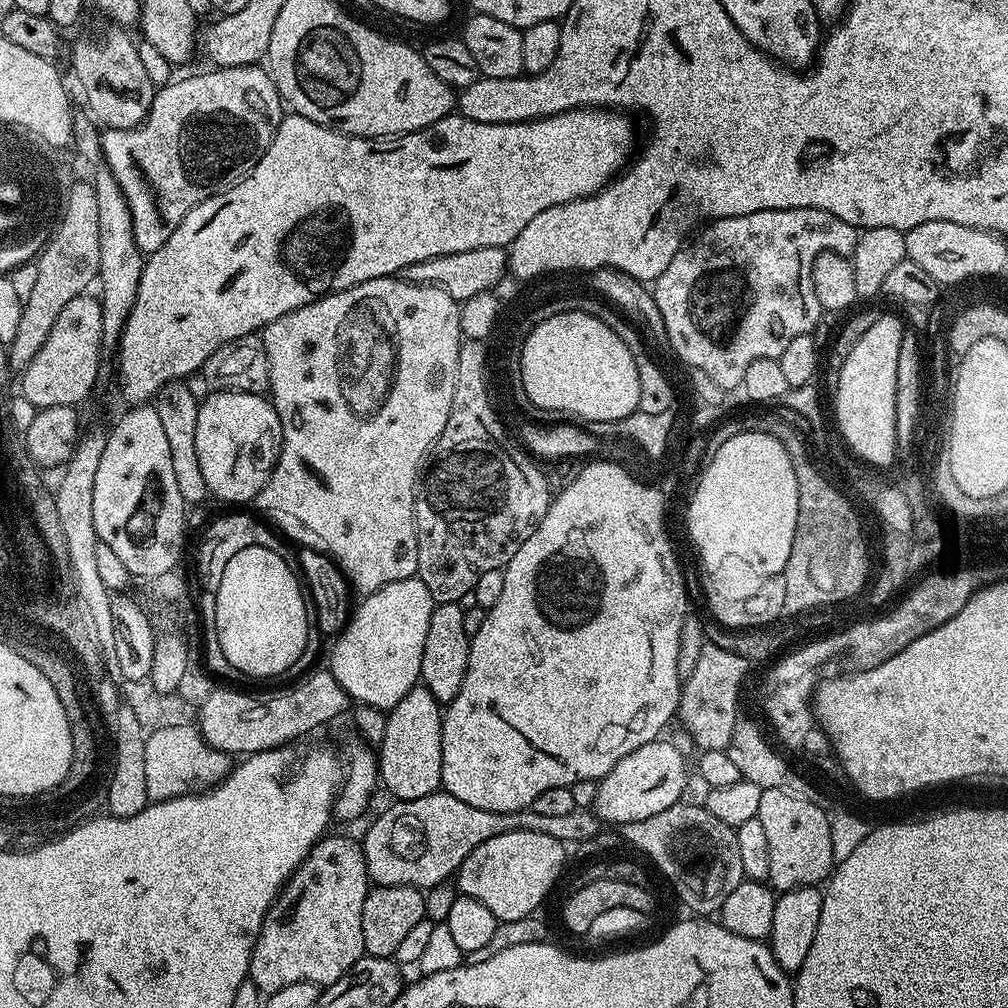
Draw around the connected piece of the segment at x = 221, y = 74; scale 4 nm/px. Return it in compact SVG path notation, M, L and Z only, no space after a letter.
M247 64L233 68L213 67L211 71L201 76L184 76L181 80L176 78L157 87L150 110L138 127L104 128L100 137L103 163L114 174L130 206L134 242L138 242L145 254L158 251L194 206L251 176L254 165L272 145L276 125L286 115L286 104L267 67Z

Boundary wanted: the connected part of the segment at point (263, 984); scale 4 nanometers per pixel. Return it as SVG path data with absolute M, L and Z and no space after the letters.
M324 835L312 847L308 857L280 889L279 896L268 909L248 963L248 975L261 993L282 990L282 986L291 986L294 982L310 982L321 986L333 984L365 955L362 942L362 902L366 902L370 881L364 850L359 839L332 835Z

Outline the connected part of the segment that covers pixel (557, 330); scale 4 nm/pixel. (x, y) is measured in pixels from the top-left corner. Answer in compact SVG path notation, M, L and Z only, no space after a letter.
M568 312L568 313L556 313L552 318L547 318L544 322L538 322L536 326L532 328L532 332L529 333L524 339L524 345L521 348L521 380L522 386L525 388L525 397L535 406L545 407L547 409L555 410L568 410L571 414L574 414L581 421L587 422L589 420L618 420L626 418L632 412L635 412L639 406L638 394L639 394L639 382L638 382L638 369L634 364L634 357L630 354L630 350L626 348L624 342L610 326L598 319L598 317L591 316L588 313L582 312Z

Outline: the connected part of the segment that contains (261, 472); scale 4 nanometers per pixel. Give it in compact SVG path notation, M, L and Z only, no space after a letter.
M213 390L200 401L196 431L198 466L202 466L209 493L232 504L228 506L255 501L280 460L283 441L276 407L261 393Z

